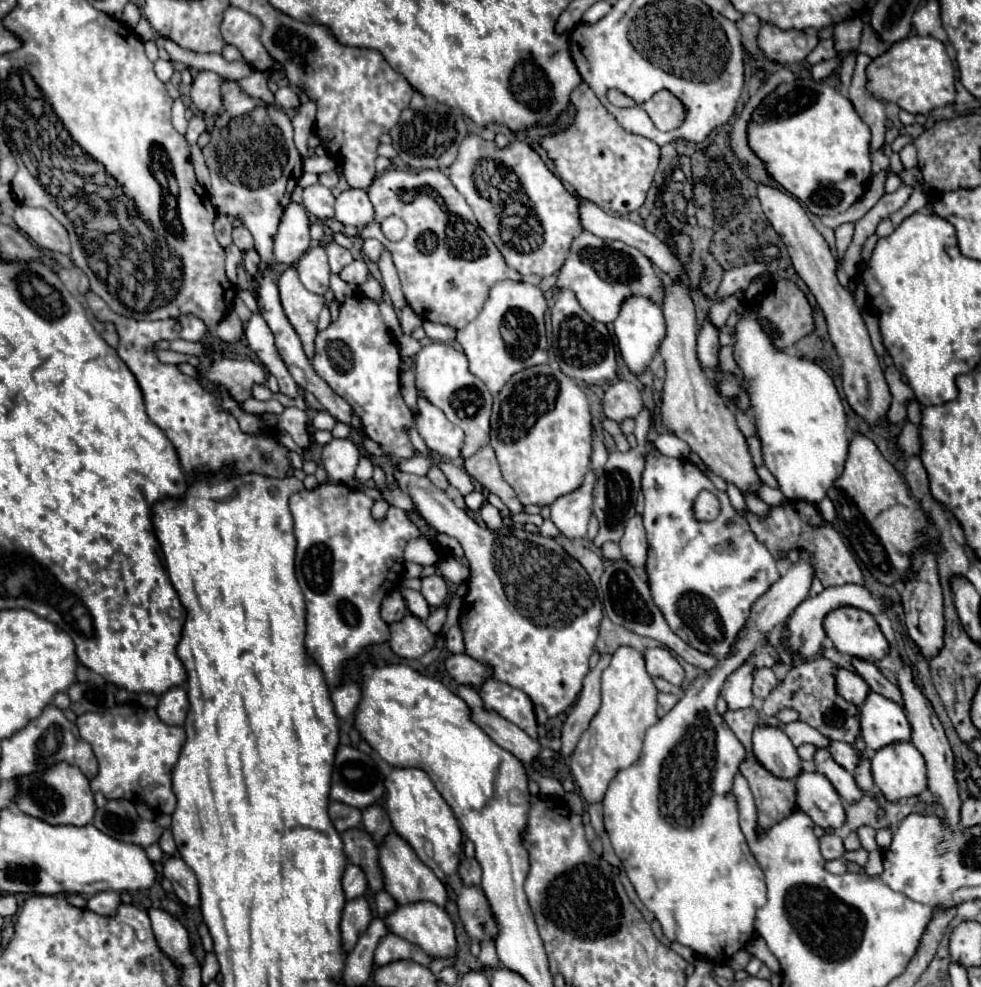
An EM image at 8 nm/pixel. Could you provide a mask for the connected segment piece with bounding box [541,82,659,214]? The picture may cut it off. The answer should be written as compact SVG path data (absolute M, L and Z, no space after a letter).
M581 82L573 90L571 104L577 108L575 124L567 132L557 134L557 136L547 136L541 142L543 148L547 150L549 158L555 162L561 180L565 184L573 186L573 190L579 196L595 202L599 208L603 208L607 212L629 214L629 212L637 210L645 202L647 192L649 192L649 188L653 184L653 176L655 176L655 172L659 168L659 146L655 142L651 142L649 138L643 138L643 136L635 136L635 134L625 132L619 126L619 122L605 110L605 106L597 100L595 92L585 82Z

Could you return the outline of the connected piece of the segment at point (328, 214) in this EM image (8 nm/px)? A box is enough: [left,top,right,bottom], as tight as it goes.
[303,184,335,220]

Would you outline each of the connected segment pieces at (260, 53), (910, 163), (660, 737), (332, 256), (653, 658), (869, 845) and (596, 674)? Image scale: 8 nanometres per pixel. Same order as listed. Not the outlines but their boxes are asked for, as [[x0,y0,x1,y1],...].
[[221,6,281,70],[899,144,917,168],[603,550,813,964],[325,242,353,274],[643,648,685,686],[857,826,877,852],[561,654,611,756]]

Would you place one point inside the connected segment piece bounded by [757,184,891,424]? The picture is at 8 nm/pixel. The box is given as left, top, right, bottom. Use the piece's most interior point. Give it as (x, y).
(863, 381)

